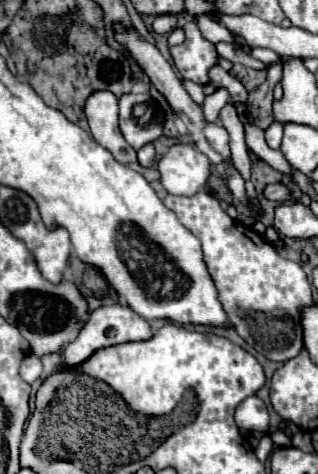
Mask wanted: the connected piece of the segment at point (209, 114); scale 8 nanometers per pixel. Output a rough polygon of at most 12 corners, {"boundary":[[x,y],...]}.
{"boundary":[[226,89],[208,95],[202,105],[206,121],[218,121],[228,103]]}

